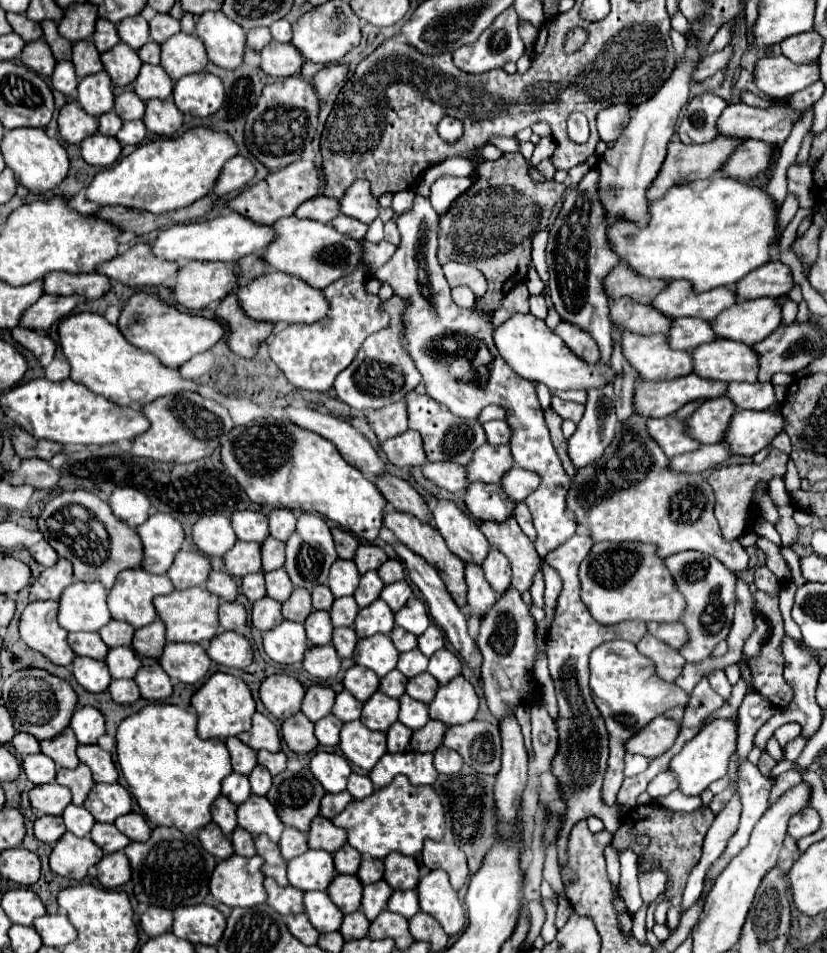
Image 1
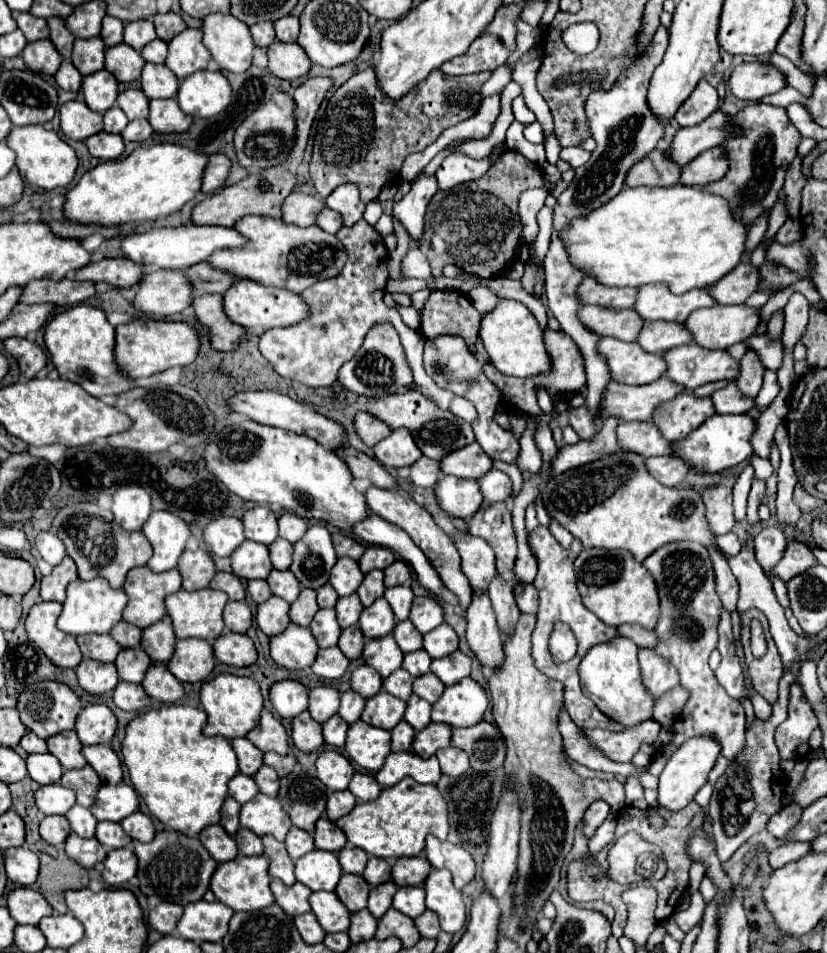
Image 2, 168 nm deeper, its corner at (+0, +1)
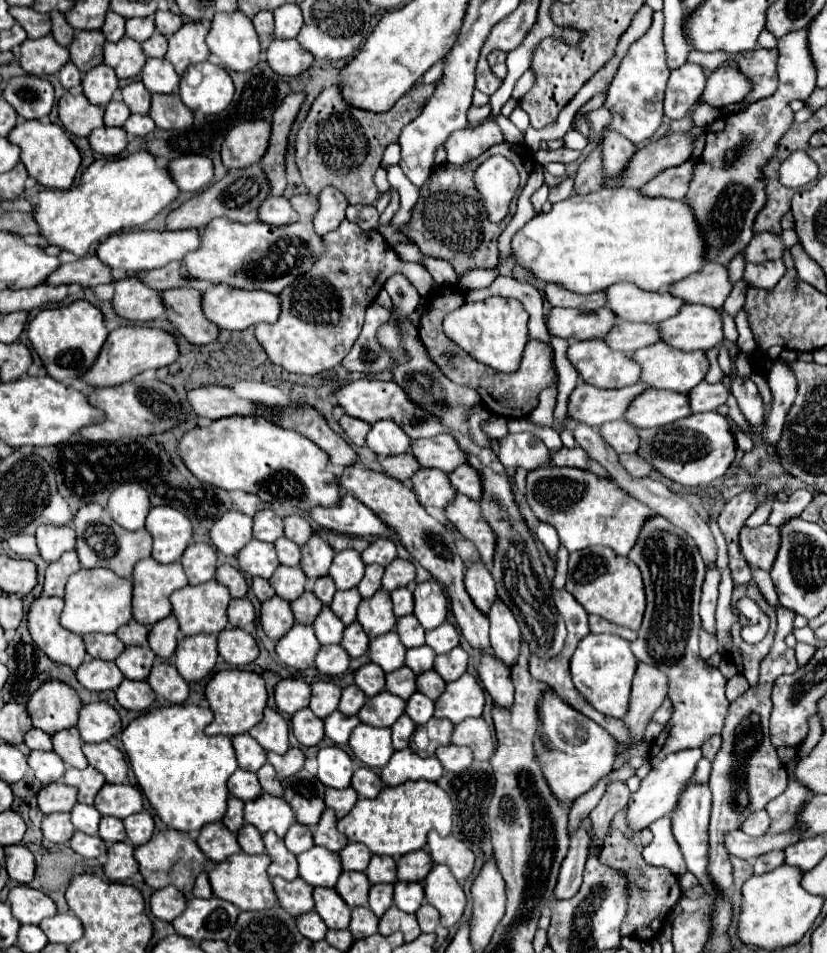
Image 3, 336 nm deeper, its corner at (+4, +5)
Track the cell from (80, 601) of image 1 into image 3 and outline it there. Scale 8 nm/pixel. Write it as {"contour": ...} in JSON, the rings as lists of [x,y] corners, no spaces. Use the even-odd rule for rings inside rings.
{"contour":[[[80,569],[66,583],[66,607],[60,625],[76,635],[116,633],[118,627],[132,619],[132,579],[124,579],[110,569]]]}

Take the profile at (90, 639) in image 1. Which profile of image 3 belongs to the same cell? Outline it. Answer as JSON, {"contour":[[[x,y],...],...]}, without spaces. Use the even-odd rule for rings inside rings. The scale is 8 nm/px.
{"contour":[[[102,633],[84,635],[84,643],[88,655],[102,661],[114,661],[126,649],[126,645],[116,635],[102,635]]]}

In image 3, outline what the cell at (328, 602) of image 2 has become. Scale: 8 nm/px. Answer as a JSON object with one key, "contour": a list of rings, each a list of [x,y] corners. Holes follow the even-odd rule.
{"contour":[[[328,575],[318,577],[318,579],[314,581],[312,593],[314,593],[324,605],[330,605],[330,601],[332,601],[332,597],[334,597],[334,593],[336,593],[336,587],[334,587],[332,577],[328,577]]]}

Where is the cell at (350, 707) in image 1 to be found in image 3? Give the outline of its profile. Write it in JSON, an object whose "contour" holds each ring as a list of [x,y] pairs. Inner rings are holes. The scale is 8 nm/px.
{"contour":[[[350,685],[342,689],[342,699],[340,699],[338,709],[346,715],[356,715],[364,707],[364,703],[366,703],[366,695],[356,685]]]}

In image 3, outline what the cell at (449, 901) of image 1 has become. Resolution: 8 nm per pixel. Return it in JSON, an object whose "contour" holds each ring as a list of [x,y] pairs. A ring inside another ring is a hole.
{"contour":[[[434,865],[426,879],[426,901],[440,911],[440,923],[454,927],[466,907],[466,895],[446,865]]]}

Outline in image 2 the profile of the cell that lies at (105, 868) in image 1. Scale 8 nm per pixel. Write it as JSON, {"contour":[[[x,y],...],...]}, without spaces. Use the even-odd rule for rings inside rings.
{"contour":[[[124,847],[124,849],[114,849],[106,855],[104,859],[104,881],[108,885],[120,885],[126,883],[136,875],[136,857],[134,853]]]}

